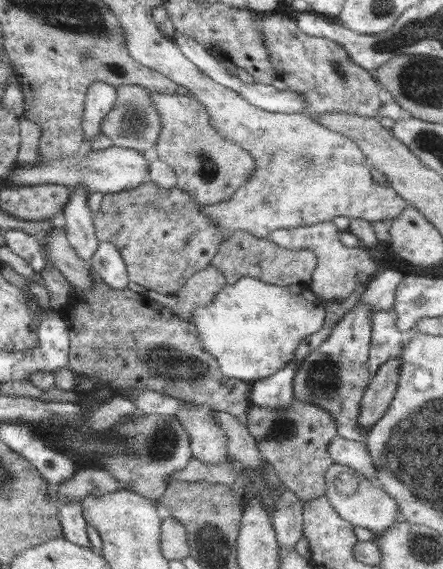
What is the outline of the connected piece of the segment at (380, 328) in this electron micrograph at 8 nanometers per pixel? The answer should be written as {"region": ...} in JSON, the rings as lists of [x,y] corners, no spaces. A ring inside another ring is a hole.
{"region":[[[373,311],[371,322],[371,347],[369,348],[369,375],[375,377],[379,366],[387,361],[393,353],[399,351],[404,337],[395,327],[395,311]]]}

